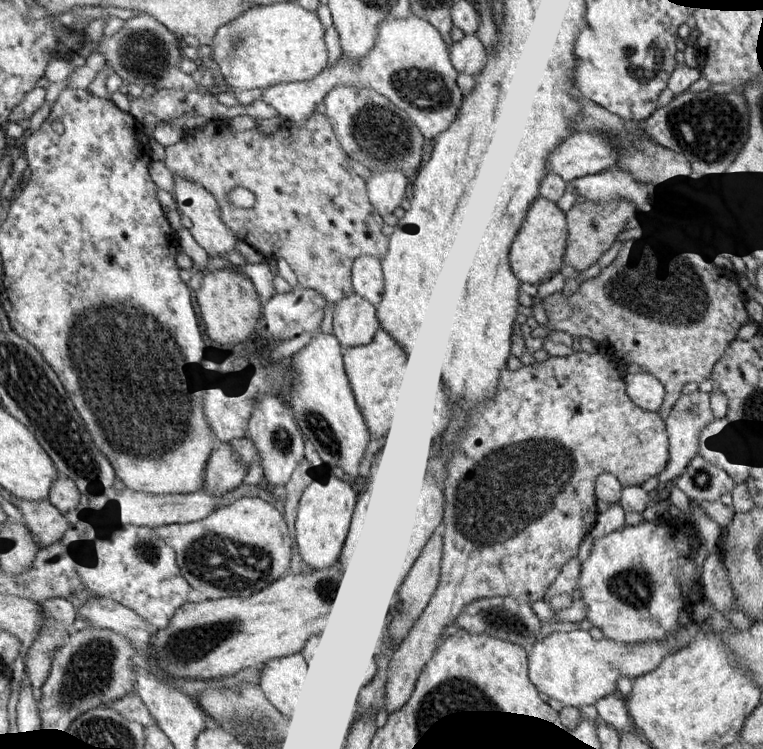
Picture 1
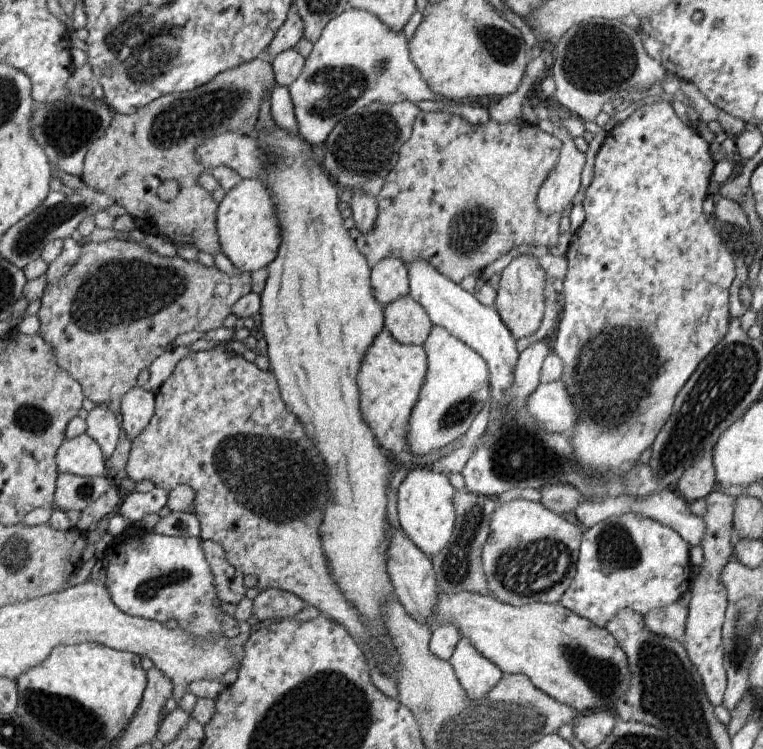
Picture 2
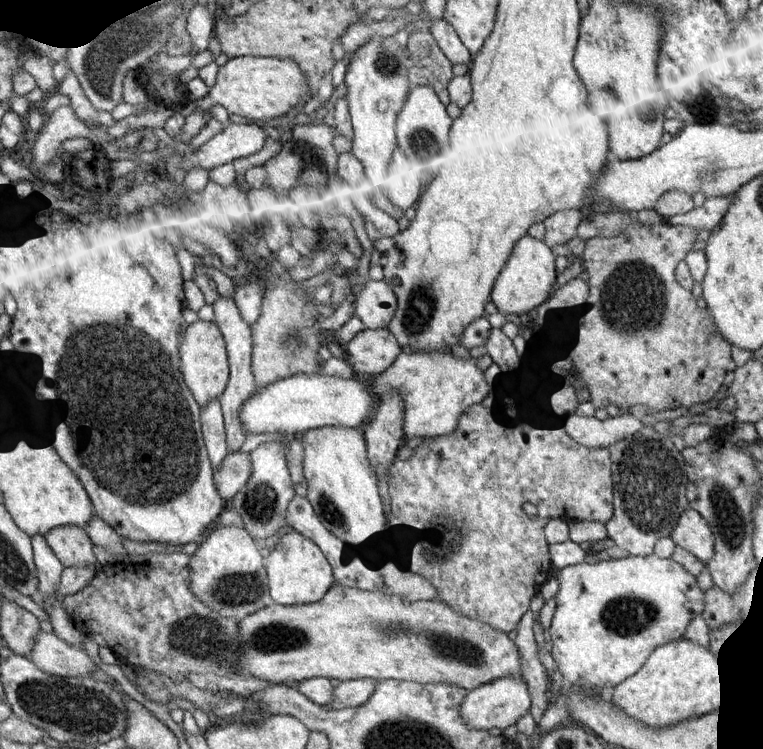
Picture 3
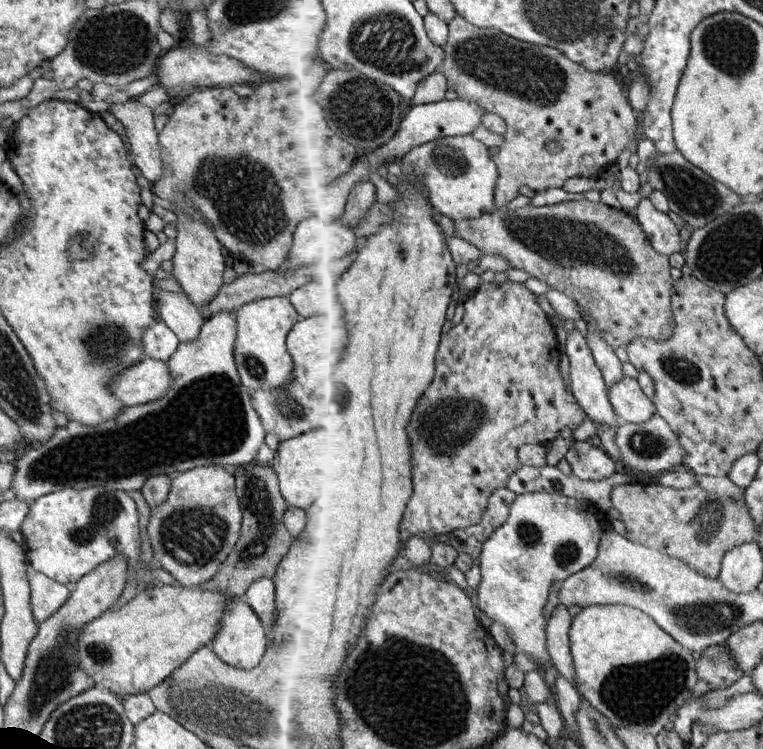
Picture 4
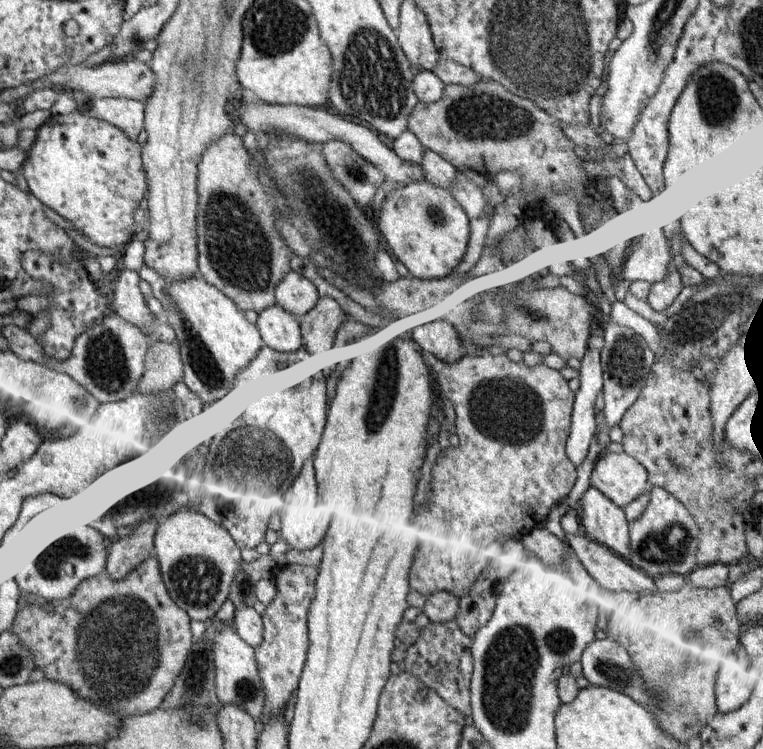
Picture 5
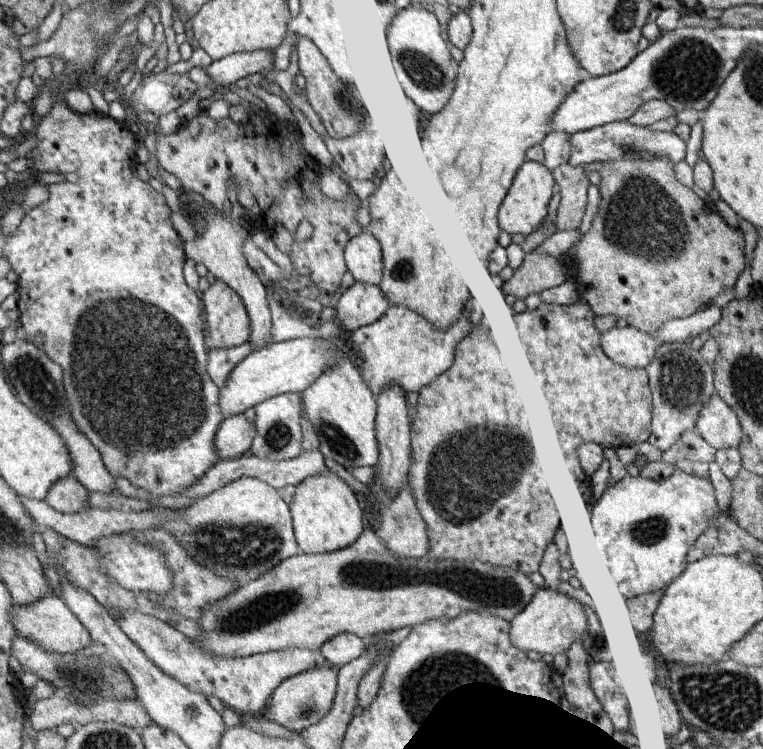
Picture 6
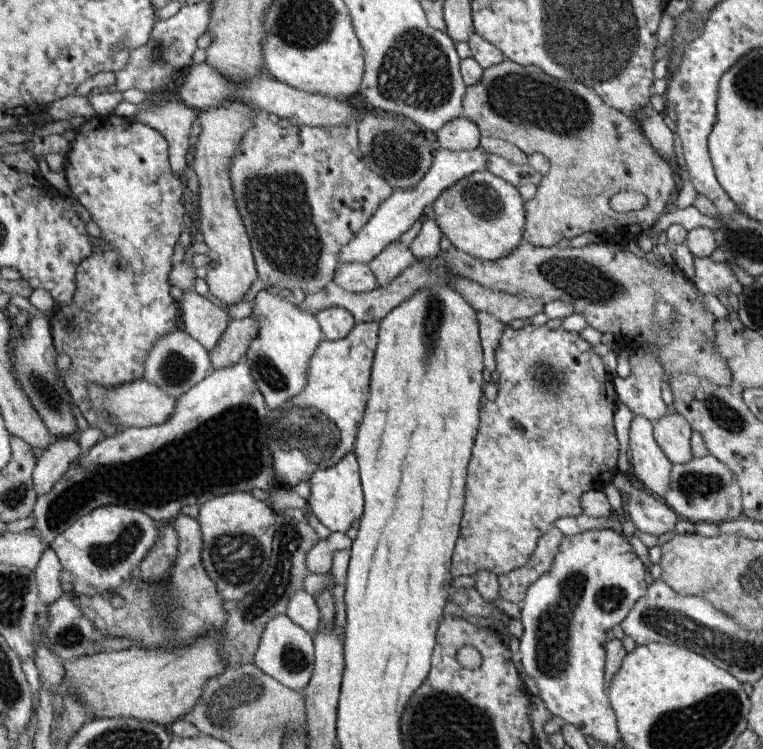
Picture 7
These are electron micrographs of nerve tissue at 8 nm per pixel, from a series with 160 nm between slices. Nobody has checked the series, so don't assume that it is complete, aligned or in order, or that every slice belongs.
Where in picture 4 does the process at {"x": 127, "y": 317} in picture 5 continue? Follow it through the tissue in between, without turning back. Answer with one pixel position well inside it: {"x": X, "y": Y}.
{"x": 176, "y": 309}

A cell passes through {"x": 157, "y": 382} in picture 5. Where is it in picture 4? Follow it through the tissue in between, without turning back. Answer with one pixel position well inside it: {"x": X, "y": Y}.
{"x": 276, "y": 283}

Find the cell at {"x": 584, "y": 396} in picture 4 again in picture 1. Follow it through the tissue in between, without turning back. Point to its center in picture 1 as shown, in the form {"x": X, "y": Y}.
{"x": 645, "y": 391}

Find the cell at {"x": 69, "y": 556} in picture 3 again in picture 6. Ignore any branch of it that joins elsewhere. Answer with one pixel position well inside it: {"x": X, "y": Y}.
{"x": 68, "y": 496}

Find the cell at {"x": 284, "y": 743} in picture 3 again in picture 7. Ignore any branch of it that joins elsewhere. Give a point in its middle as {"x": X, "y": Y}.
{"x": 286, "y": 652}

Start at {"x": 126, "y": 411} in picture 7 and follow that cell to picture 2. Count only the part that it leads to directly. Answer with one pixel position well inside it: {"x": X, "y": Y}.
{"x": 549, "y": 406}

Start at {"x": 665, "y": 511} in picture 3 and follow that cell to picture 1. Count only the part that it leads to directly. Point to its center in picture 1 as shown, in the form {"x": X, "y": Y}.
{"x": 691, "y": 414}

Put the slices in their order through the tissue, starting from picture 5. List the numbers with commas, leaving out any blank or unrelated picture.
5, 7, 4, 2, 1, 6, 3

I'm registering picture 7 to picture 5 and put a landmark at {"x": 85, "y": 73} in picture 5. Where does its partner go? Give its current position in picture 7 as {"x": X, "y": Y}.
{"x": 126, "y": 78}

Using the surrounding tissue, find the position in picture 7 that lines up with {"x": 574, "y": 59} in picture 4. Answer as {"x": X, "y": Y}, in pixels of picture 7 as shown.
{"x": 613, "y": 102}

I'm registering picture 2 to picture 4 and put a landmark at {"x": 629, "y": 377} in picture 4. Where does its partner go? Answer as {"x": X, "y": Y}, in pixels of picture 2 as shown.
{"x": 87, "y": 423}

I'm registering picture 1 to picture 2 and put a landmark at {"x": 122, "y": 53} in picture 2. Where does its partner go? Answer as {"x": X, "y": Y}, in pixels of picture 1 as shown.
{"x": 646, "y": 57}

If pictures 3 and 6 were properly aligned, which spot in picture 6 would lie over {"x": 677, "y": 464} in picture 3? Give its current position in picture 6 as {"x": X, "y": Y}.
{"x": 709, "y": 364}

